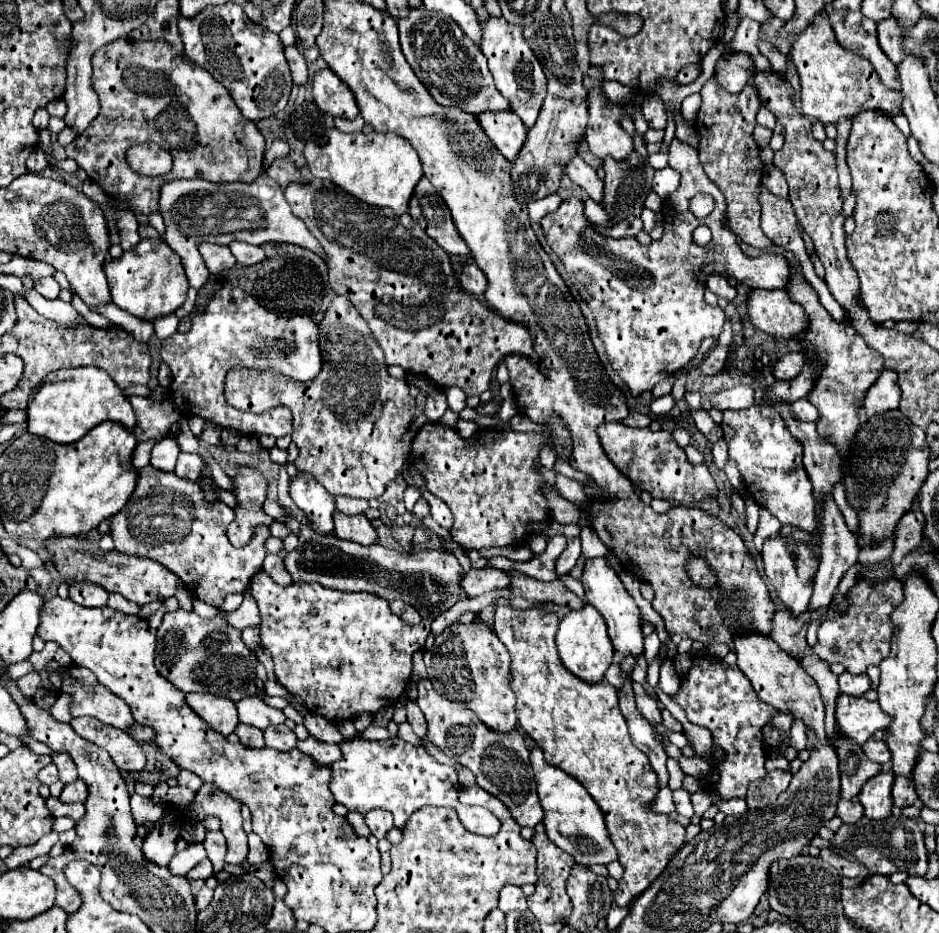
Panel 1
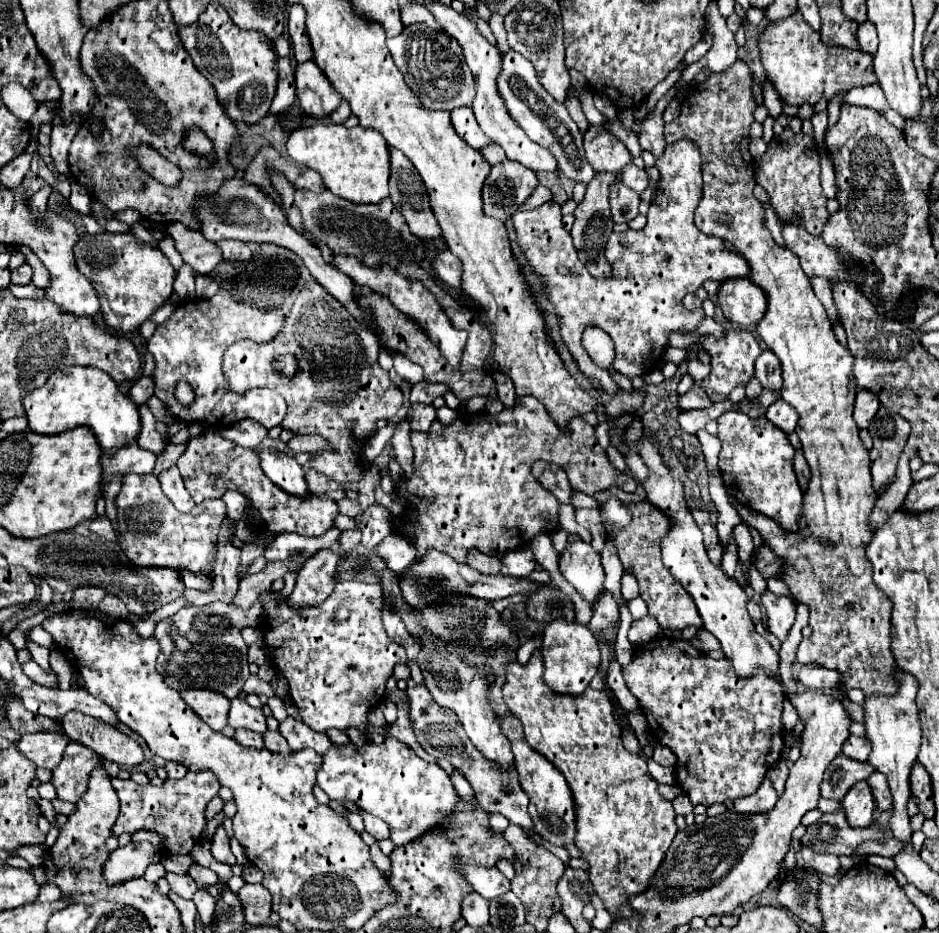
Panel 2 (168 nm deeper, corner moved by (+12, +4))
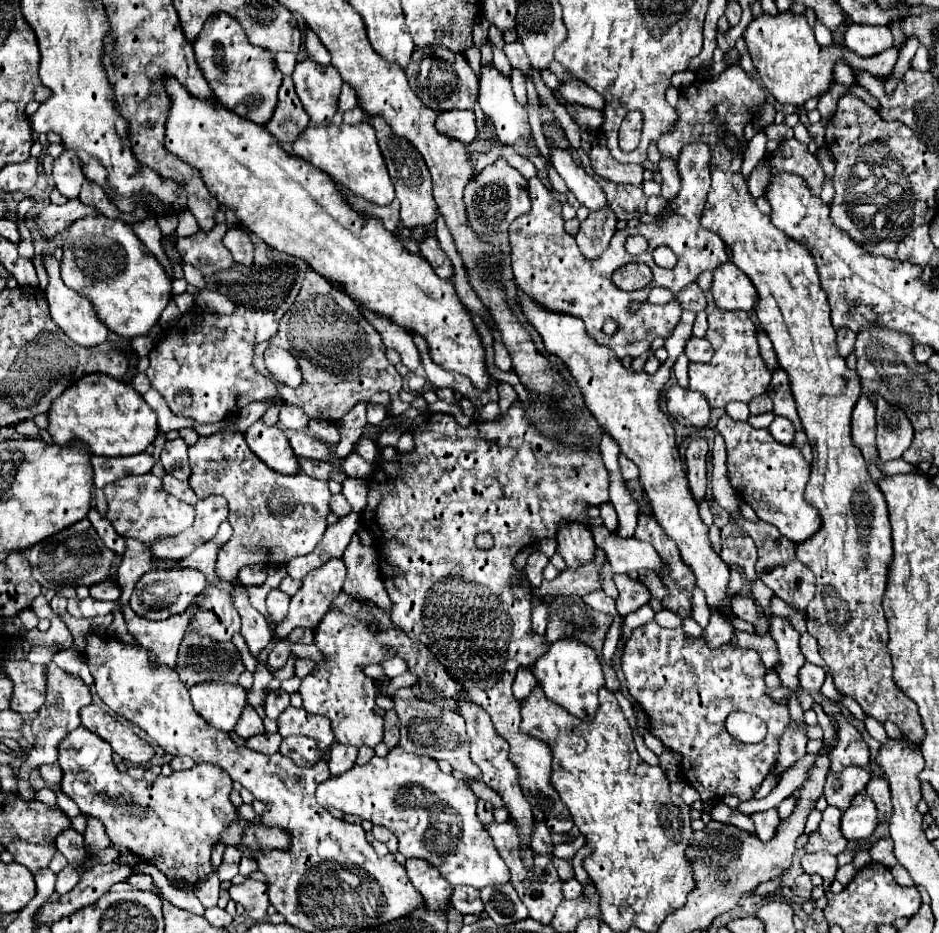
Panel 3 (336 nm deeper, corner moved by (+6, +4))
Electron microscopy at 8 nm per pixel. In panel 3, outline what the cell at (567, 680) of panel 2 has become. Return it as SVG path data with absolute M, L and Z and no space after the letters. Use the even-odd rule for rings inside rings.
M562 638L562 642L554 642L550 650L542 658L538 658L538 662L532 668L532 674L536 676L538 684L544 690L544 696L550 702L562 706L566 712L586 722L590 722L596 716L600 706L598 690L604 688L604 674L600 658L586 644L580 644L572 638Z

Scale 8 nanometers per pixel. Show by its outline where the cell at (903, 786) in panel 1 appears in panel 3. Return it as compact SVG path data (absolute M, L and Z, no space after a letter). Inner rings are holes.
M872 778L866 786L866 794L874 800L878 812L890 814L892 812L892 802L890 802L890 788L884 778Z

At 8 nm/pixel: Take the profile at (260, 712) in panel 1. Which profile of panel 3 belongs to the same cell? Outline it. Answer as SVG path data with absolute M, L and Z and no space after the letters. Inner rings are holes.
M246 706L246 710L242 712L242 718L238 720L234 732L240 736L240 738L252 738L256 734L264 734L264 724L262 724L262 718L258 716L256 710L250 710L250 706Z

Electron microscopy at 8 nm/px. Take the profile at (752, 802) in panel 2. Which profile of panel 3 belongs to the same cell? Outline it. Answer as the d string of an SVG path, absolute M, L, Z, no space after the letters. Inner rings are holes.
M778 810L756 812L756 814L752 814L752 820L754 820L754 824L756 824L756 836L758 836L762 842L768 842L768 840L776 834L776 828L778 828L778 824L780 824Z

